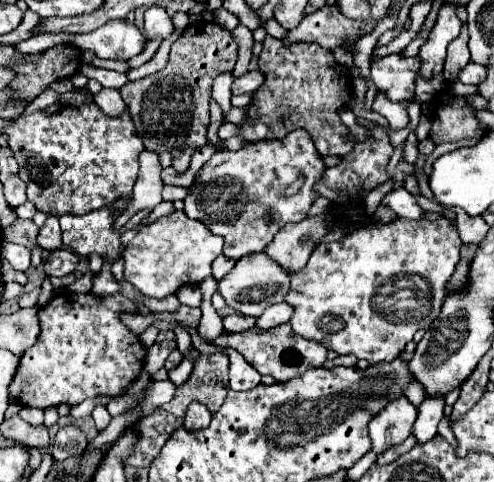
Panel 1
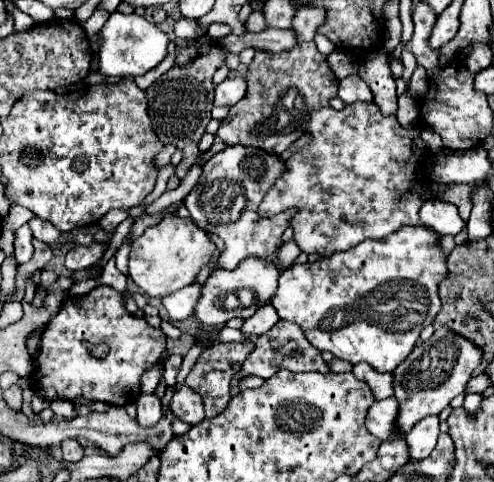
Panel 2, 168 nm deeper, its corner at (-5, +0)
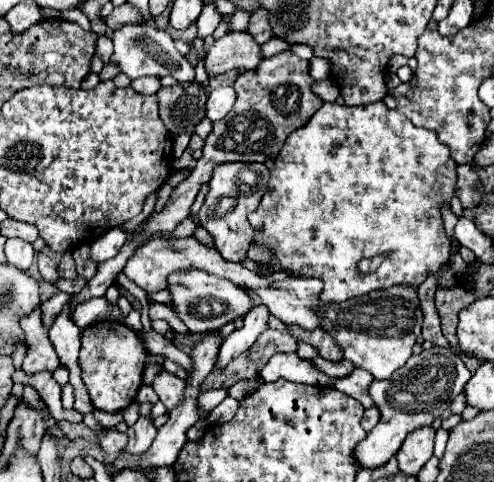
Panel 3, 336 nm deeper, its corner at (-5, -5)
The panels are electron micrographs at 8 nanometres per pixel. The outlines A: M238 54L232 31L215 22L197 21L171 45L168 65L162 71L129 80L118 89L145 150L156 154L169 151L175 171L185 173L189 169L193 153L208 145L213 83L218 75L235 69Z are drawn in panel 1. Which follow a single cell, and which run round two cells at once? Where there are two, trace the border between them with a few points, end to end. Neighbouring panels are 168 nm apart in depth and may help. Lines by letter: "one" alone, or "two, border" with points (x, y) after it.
A: one

